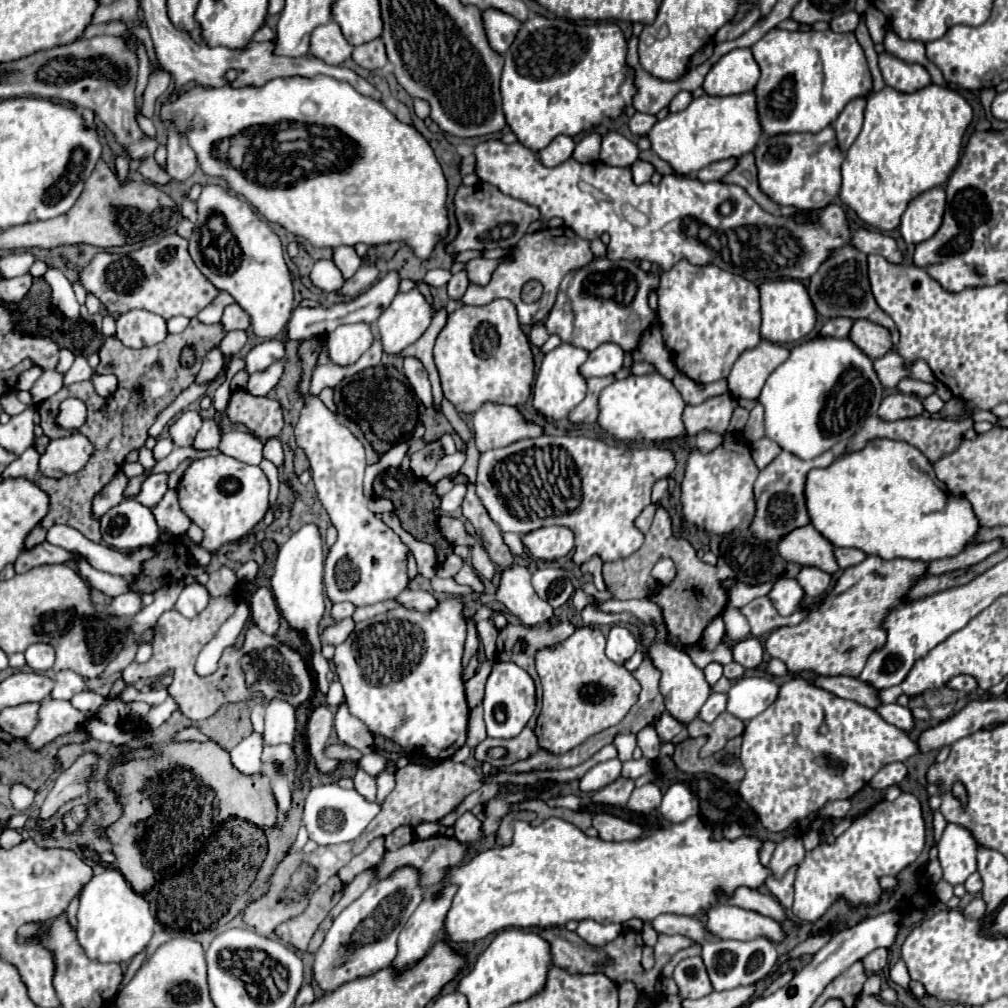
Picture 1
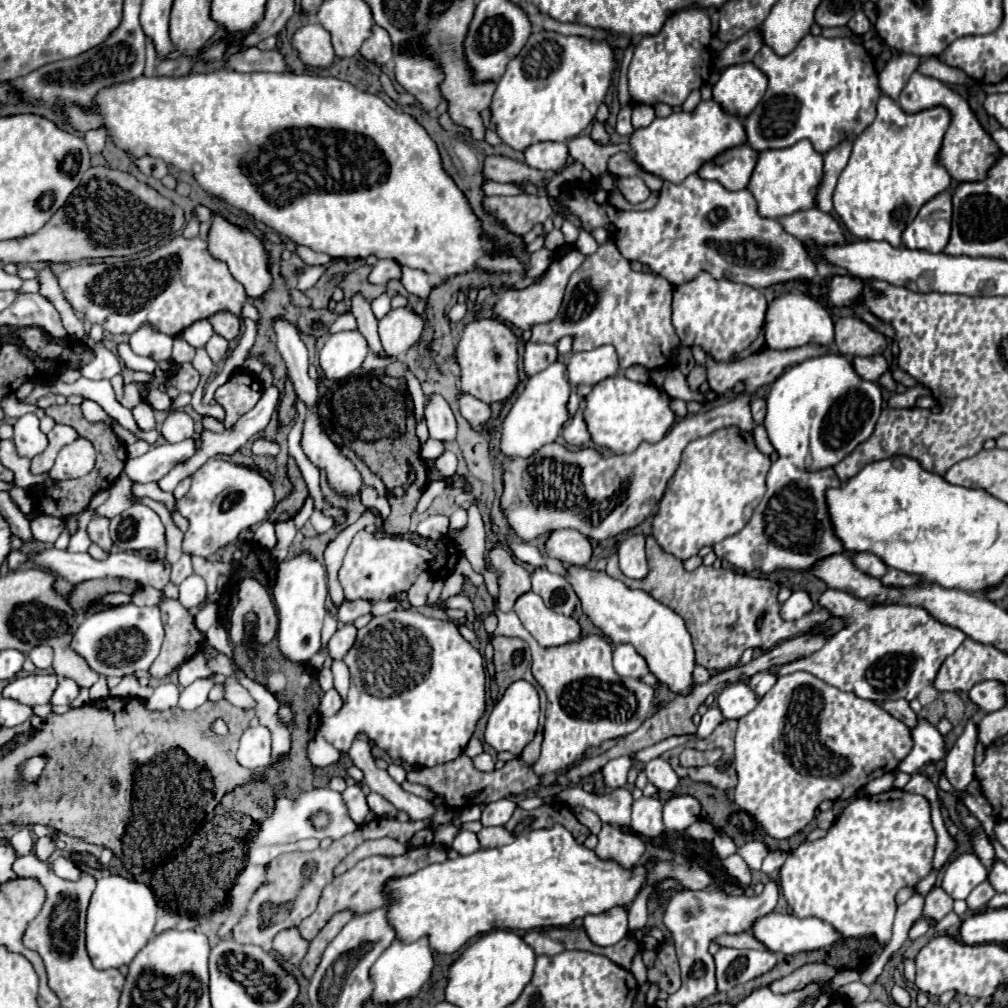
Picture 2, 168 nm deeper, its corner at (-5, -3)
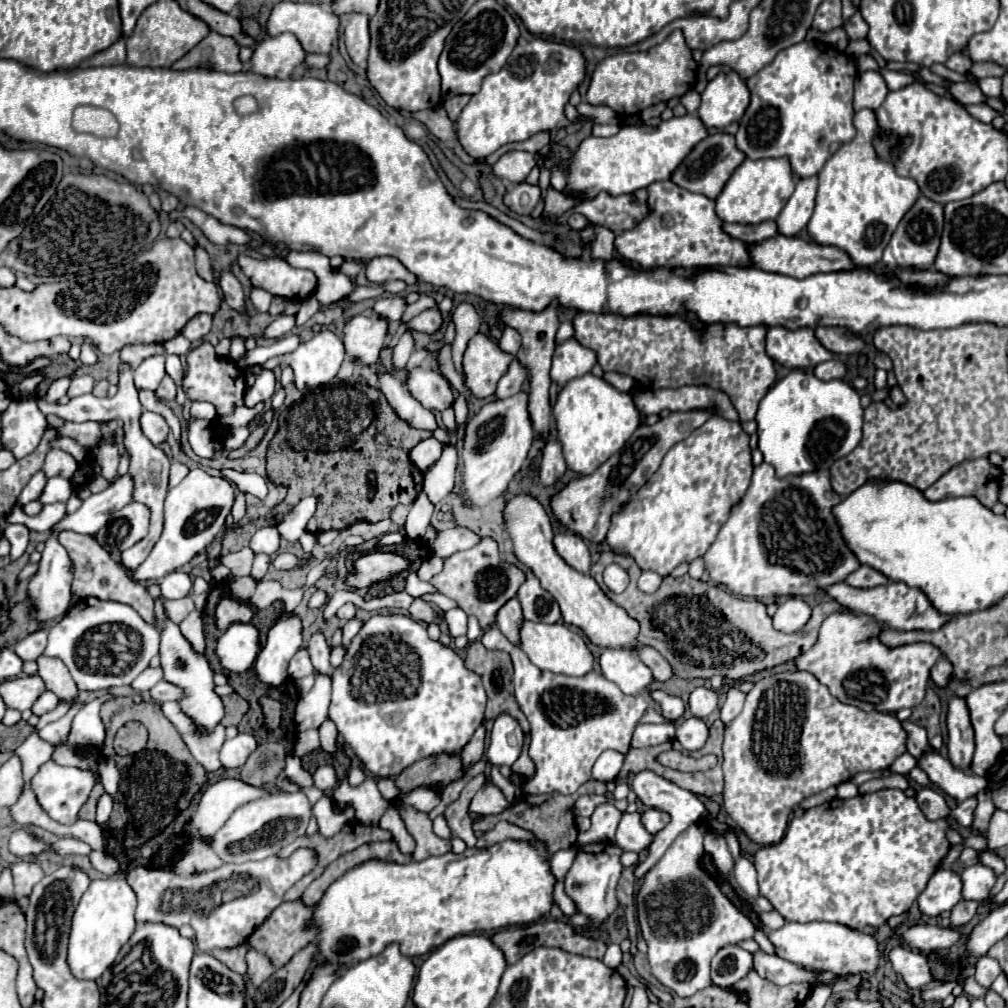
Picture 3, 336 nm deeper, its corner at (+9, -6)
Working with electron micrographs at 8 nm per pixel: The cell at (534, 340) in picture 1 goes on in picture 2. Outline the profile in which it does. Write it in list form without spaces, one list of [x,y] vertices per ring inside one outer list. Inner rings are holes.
[[[528,341],[526,349],[524,349],[524,357],[522,357],[524,371],[528,375],[536,375],[536,373],[544,371],[548,365],[552,365],[556,361],[556,357],[558,357],[556,345],[552,345],[552,343],[536,345],[536,343]]]

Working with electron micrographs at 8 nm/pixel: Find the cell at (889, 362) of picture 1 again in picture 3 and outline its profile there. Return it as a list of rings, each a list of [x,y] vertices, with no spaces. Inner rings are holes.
[[[834,358],[828,362],[822,362],[818,366],[814,366],[812,374],[818,376],[820,380],[834,380],[834,378],[842,378],[846,372],[846,364],[842,358]]]

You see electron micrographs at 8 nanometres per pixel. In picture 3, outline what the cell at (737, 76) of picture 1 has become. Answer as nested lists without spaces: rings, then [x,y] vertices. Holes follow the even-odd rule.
[[[720,72],[702,92],[698,116],[706,128],[726,128],[740,120],[750,104],[748,86],[736,72]]]

